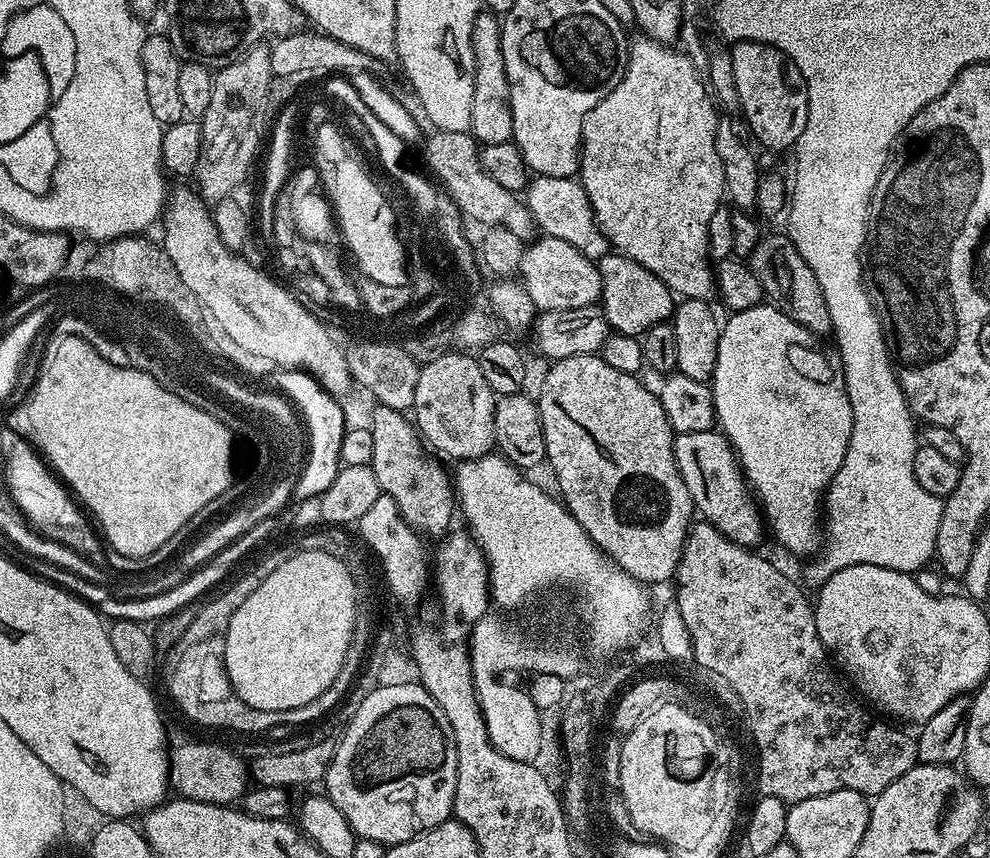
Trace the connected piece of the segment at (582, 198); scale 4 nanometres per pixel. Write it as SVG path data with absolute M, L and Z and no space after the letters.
M533 175L529 179L526 189L526 203L537 229L543 235L562 238L562 242L570 242L570 246L574 246L574 250L578 250L586 258L597 262L602 257L609 255L610 245L594 218L590 198L579 179L571 176L550 178L549 176Z

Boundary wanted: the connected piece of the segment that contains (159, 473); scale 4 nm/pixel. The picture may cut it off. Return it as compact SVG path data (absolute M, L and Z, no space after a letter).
M75 335L71 342L52 344L52 348L45 346L35 384L24 400L15 405L11 411L13 411L11 431L19 436L23 432L28 432L28 443L39 449L43 459L51 465L57 477L65 485L70 486L75 499L91 513L94 520L96 515L95 523L104 525L104 540L113 542L123 552L132 552L141 558L151 557L168 539L176 539L191 519L200 516L209 505L220 500L225 495L224 491L232 484L234 433L218 418L212 417L210 413L184 401L178 394L163 388L150 374L127 366L116 368L110 362L106 362L106 358L102 358L102 354L98 354L98 350L94 350L94 346L90 346L88 338L83 335Z

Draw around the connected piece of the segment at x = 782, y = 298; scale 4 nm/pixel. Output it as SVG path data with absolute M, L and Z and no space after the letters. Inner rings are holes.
M786 234L780 236L761 235L752 255L746 263L758 278L765 297L791 320L806 326L806 330L817 334L831 333L830 310L826 310L826 298L822 298L822 286L814 278L814 270L806 266L806 258L798 254L794 242Z

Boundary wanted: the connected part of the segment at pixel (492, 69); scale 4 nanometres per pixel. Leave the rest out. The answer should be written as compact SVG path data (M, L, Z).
M482 10L471 28L471 46L474 50L474 96L471 106L469 131L481 145L507 144L512 140L513 112L510 106L509 80L506 78L505 58L502 57L502 24L495 13Z

